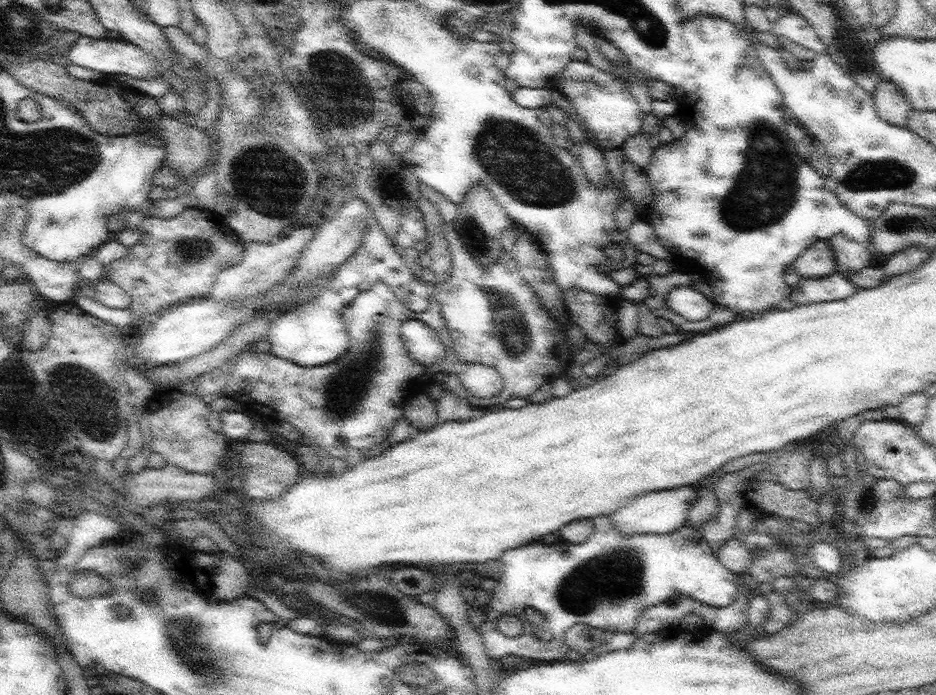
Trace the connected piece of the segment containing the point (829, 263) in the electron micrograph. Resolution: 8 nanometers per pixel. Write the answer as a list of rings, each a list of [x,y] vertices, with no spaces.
[[[829,240],[810,244],[793,263],[801,278],[822,278],[838,270]]]

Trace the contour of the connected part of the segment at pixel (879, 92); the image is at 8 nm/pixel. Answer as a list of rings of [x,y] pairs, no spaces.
[[[880,81],[873,98],[877,114],[882,120],[886,120],[888,124],[894,124],[894,126],[908,128],[906,124],[908,124],[910,114],[914,109],[893,82]]]

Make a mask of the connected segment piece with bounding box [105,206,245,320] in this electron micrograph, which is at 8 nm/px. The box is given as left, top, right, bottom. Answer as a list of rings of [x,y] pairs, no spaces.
[[[202,206],[189,208],[170,219],[145,217],[139,230],[142,238],[138,240],[138,244],[130,247],[126,256],[105,266],[105,277],[121,286],[132,297],[129,309],[136,320],[138,316],[158,312],[158,308],[208,297],[216,277],[226,268],[240,264],[245,251],[239,236],[228,227],[228,217]]]

